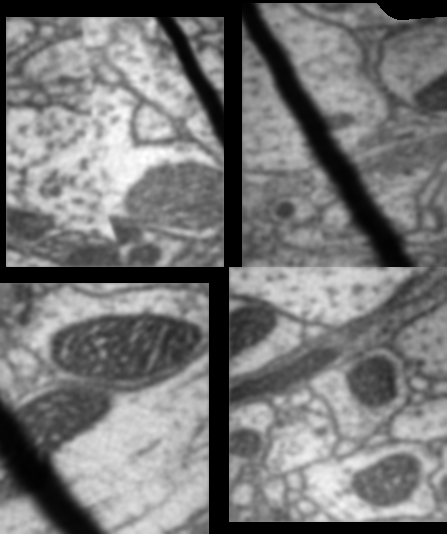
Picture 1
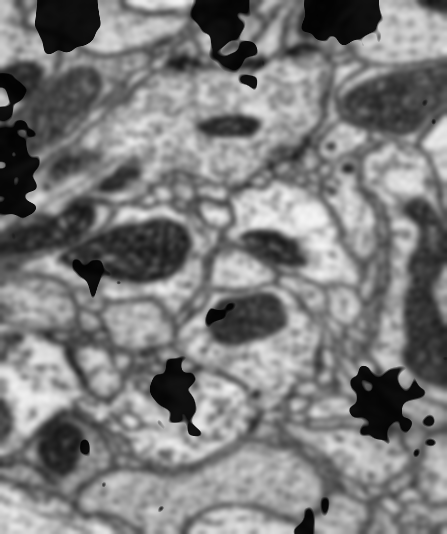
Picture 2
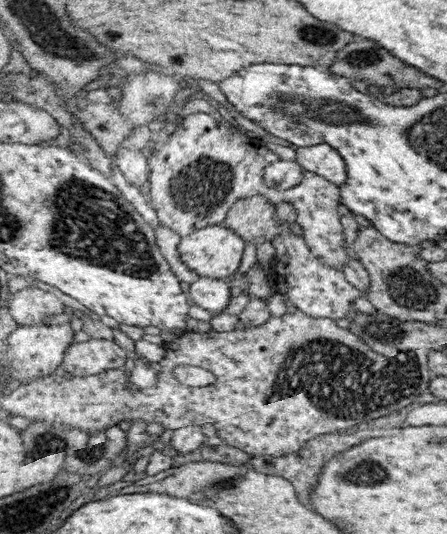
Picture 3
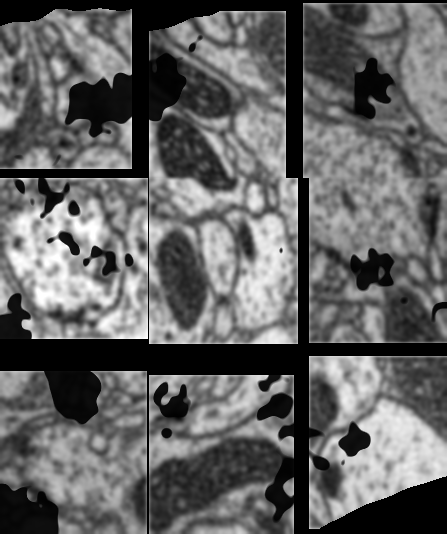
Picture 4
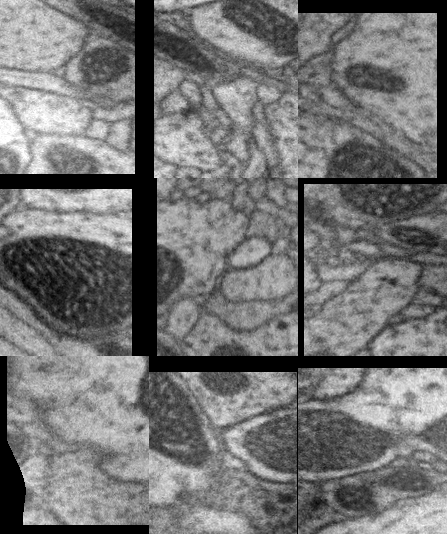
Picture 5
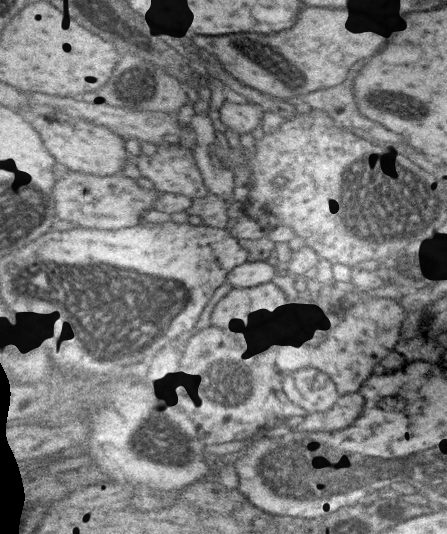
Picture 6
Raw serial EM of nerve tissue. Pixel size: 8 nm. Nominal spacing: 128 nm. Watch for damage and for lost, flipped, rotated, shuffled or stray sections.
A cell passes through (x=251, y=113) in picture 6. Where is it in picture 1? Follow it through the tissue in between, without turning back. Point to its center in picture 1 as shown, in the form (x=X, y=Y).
(x=242, y=442)

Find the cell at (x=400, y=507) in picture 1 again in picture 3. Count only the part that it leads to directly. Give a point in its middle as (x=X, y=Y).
(x=29, y=306)

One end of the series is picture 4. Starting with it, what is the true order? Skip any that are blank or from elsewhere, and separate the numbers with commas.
4, 2, 3, 6, 5, 1

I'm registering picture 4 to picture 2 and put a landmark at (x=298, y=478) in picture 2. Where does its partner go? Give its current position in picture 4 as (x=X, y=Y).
(x=20, y=404)

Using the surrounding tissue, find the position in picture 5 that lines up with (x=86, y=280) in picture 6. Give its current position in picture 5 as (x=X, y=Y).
(x=65, y=261)

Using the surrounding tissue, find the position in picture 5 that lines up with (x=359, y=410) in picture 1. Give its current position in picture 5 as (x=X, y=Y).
(x=105, y=100)

